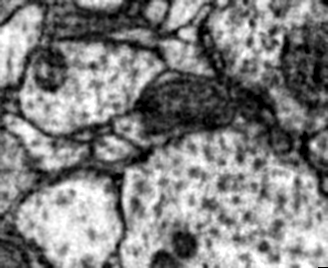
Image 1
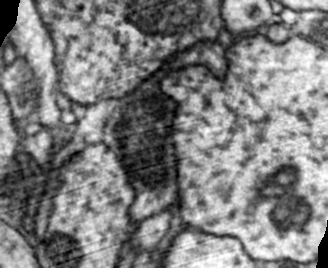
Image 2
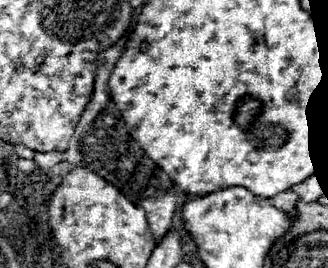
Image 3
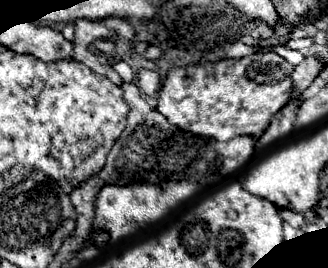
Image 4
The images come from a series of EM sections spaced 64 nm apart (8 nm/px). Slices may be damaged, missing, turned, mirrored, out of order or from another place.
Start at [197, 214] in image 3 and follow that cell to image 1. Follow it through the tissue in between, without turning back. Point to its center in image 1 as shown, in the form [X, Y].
[75, 221]

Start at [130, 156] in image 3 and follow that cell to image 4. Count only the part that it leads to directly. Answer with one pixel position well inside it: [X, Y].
[148, 149]

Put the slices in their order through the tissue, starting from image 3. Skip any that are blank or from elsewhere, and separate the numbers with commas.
3, 4, 2, 1

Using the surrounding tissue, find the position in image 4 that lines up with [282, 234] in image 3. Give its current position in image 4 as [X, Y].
[310, 191]

